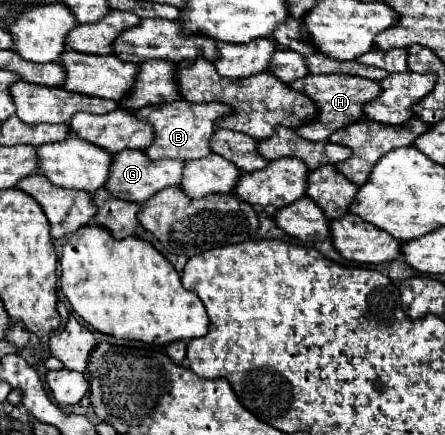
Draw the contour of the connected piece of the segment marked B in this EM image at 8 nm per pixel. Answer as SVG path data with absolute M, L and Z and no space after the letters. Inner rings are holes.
M173 101L163 105L151 105L137 111L139 119L145 119L155 127L155 141L145 149L149 159L201 159L211 153L211 135L217 131L217 121L225 115L231 115L231 107L223 103L191 103L191 101Z

